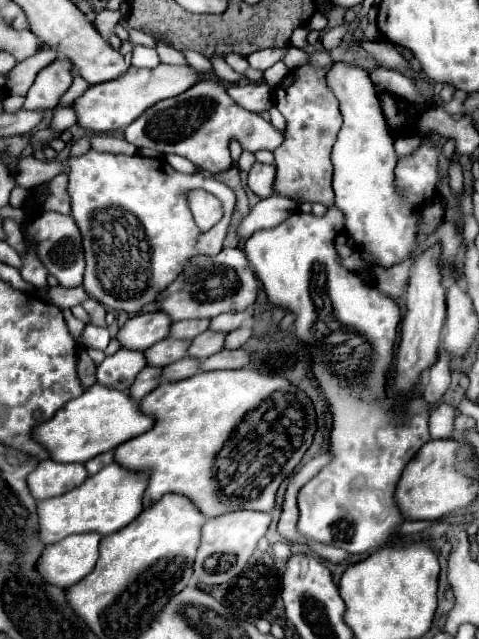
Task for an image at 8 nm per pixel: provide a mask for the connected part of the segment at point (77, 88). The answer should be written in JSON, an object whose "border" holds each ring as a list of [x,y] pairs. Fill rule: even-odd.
{"border":[[[75,67],[71,69],[71,73],[73,73],[73,83],[63,97],[61,97],[59,105],[72,103],[77,99],[77,97],[81,97],[81,95],[89,89],[89,83],[87,83],[79,73],[77,73],[77,69],[75,69]]]}

